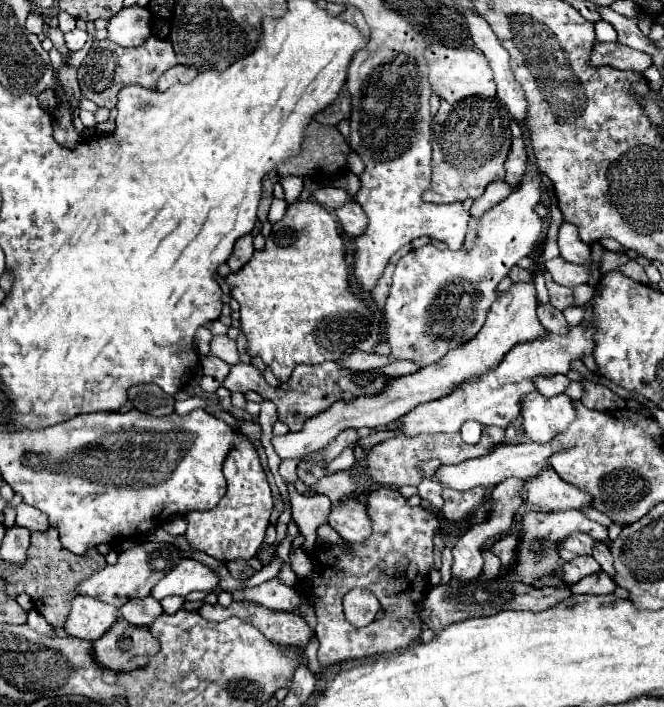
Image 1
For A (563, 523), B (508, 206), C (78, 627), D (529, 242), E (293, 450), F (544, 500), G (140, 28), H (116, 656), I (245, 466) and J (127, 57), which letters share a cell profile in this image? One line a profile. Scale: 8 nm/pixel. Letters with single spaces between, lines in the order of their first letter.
A
B D
C
E
F
G
H
I
J

